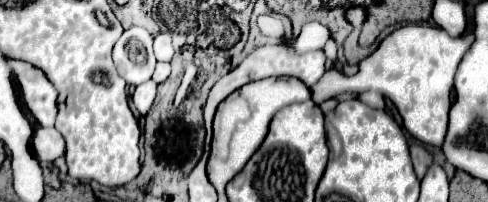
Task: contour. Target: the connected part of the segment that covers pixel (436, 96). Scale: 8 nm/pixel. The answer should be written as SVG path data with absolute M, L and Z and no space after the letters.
M402 26L394 30L386 40L382 40L372 56L362 60L358 74L346 76L336 68L326 70L320 82L310 88L312 100L322 104L342 92L378 90L382 96L394 102L404 120L404 128L414 138L418 138L422 144L440 148L448 132L450 92L454 88L454 76L470 44L472 40L468 36L452 38L446 30L436 26Z

